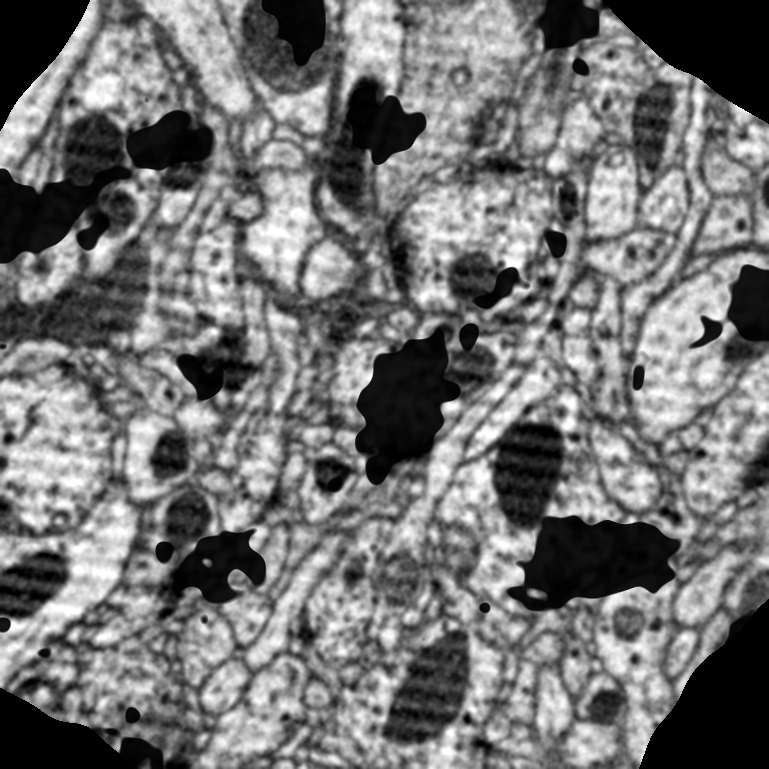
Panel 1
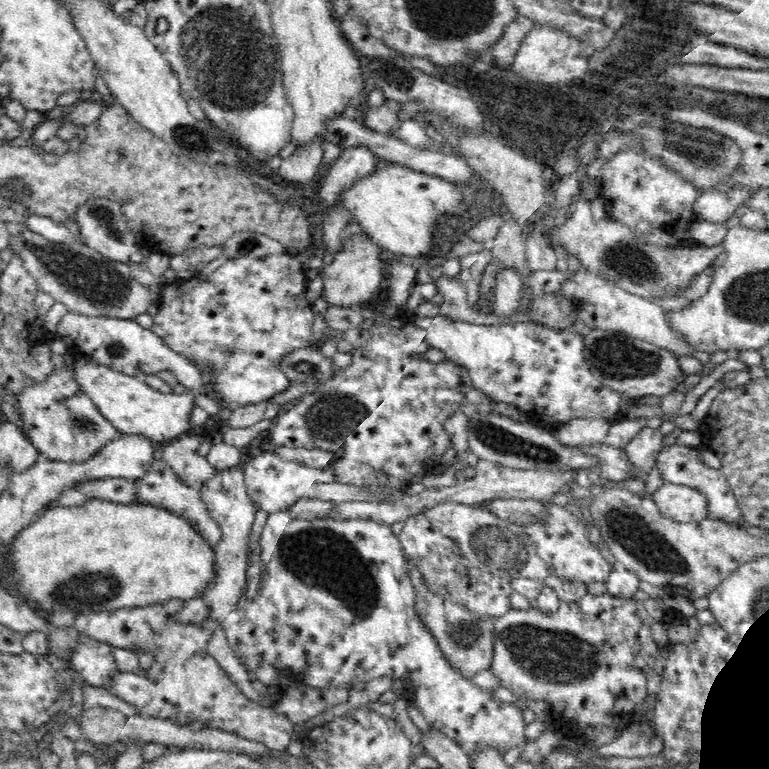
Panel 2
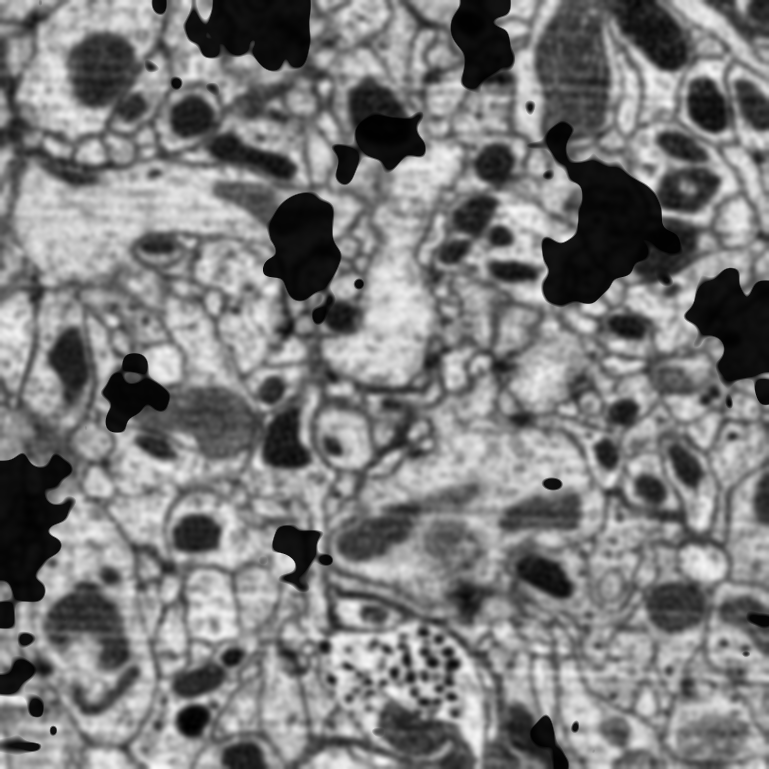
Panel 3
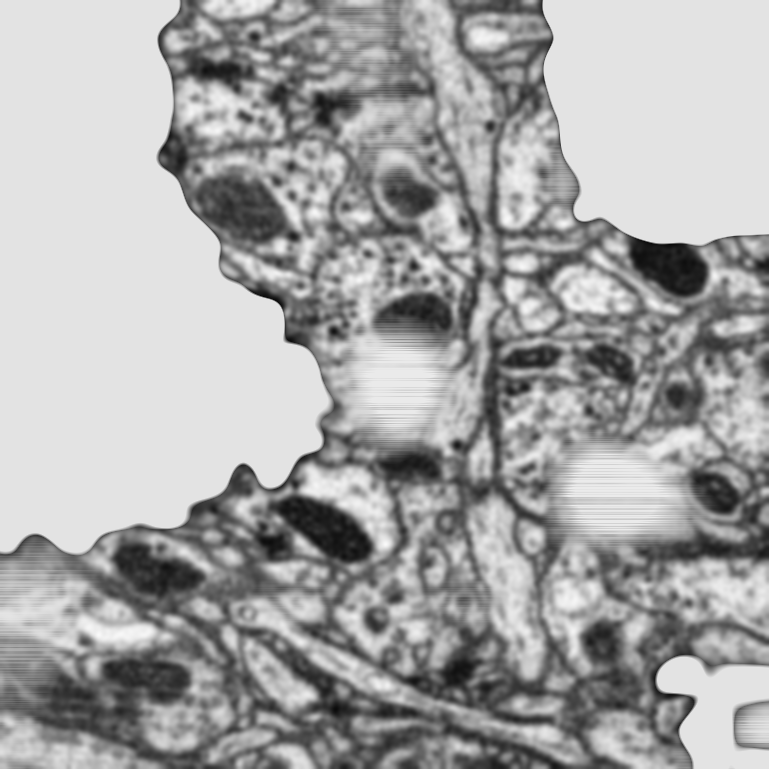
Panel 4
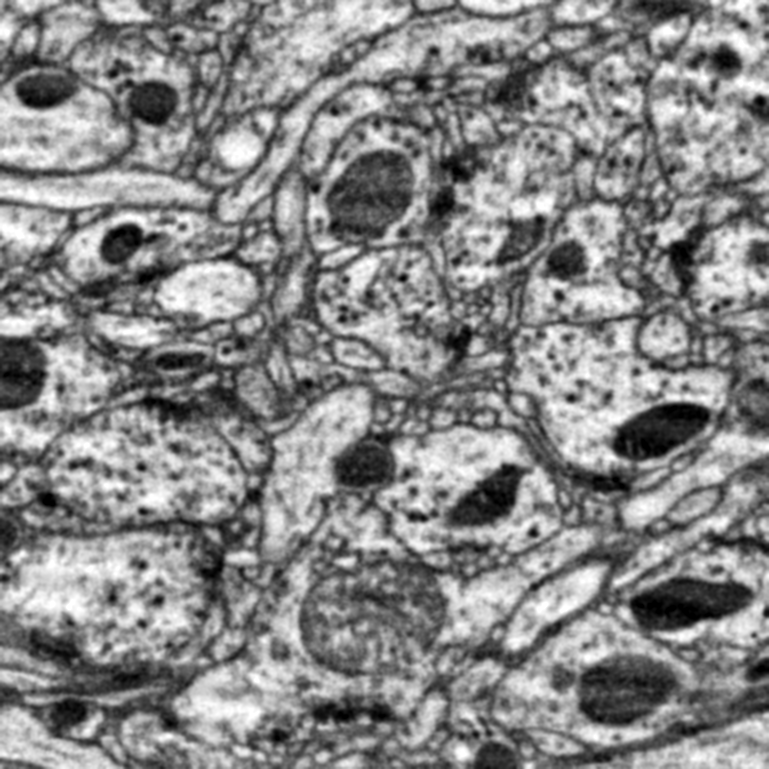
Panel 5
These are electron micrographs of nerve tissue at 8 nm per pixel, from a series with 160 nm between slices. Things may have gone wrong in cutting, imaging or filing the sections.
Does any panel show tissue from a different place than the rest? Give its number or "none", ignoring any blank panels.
3

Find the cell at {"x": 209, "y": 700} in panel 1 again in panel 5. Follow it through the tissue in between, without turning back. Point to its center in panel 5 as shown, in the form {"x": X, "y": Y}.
{"x": 667, "y": 336}

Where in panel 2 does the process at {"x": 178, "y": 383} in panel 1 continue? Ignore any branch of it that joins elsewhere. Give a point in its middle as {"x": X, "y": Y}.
{"x": 506, "y": 301}

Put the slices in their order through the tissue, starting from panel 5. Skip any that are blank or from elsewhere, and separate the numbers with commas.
5, 4, 2, 1

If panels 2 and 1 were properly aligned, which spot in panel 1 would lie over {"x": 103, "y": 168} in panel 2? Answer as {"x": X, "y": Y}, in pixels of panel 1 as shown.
{"x": 455, "y": 36}

